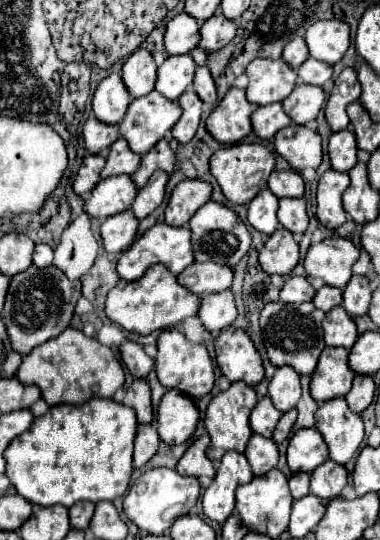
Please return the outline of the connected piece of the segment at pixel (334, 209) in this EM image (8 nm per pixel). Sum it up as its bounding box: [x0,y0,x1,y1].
[316,169,348,229]

